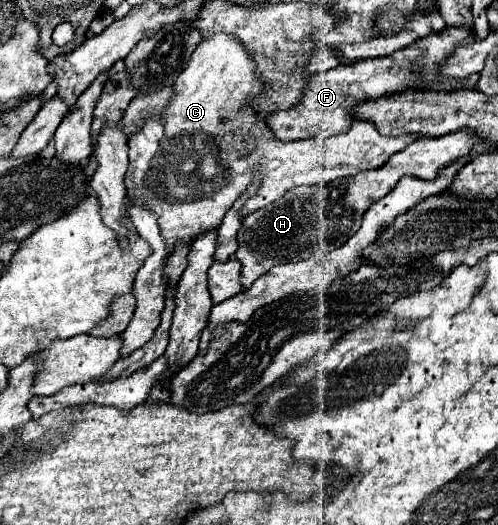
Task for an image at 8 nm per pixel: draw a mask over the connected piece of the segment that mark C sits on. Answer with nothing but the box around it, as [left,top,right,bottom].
[145,33,425,251]

